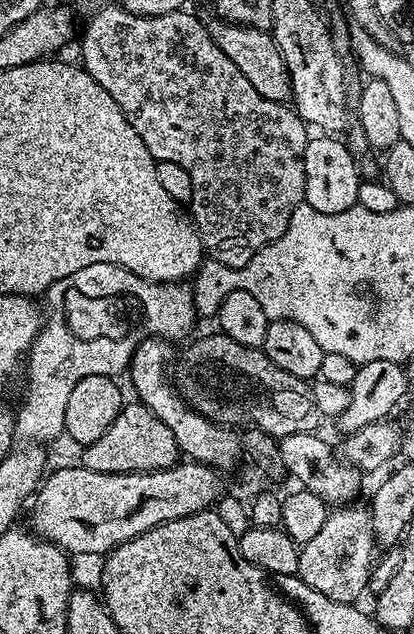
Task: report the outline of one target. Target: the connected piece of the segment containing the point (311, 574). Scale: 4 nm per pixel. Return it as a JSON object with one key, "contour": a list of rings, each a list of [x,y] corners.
{"contour":[[[343,504],[327,515],[321,532],[313,540],[302,543],[299,552],[299,573],[309,588],[329,596],[329,600],[354,603],[355,598],[365,594],[367,582],[371,579],[371,568],[377,562],[377,543],[371,512],[366,505]]]}

